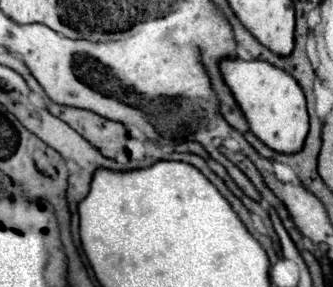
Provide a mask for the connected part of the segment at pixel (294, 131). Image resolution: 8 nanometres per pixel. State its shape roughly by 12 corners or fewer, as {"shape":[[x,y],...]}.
{"shape":[[222,58],[250,130],[292,154],[308,132],[304,92],[266,60]]}

